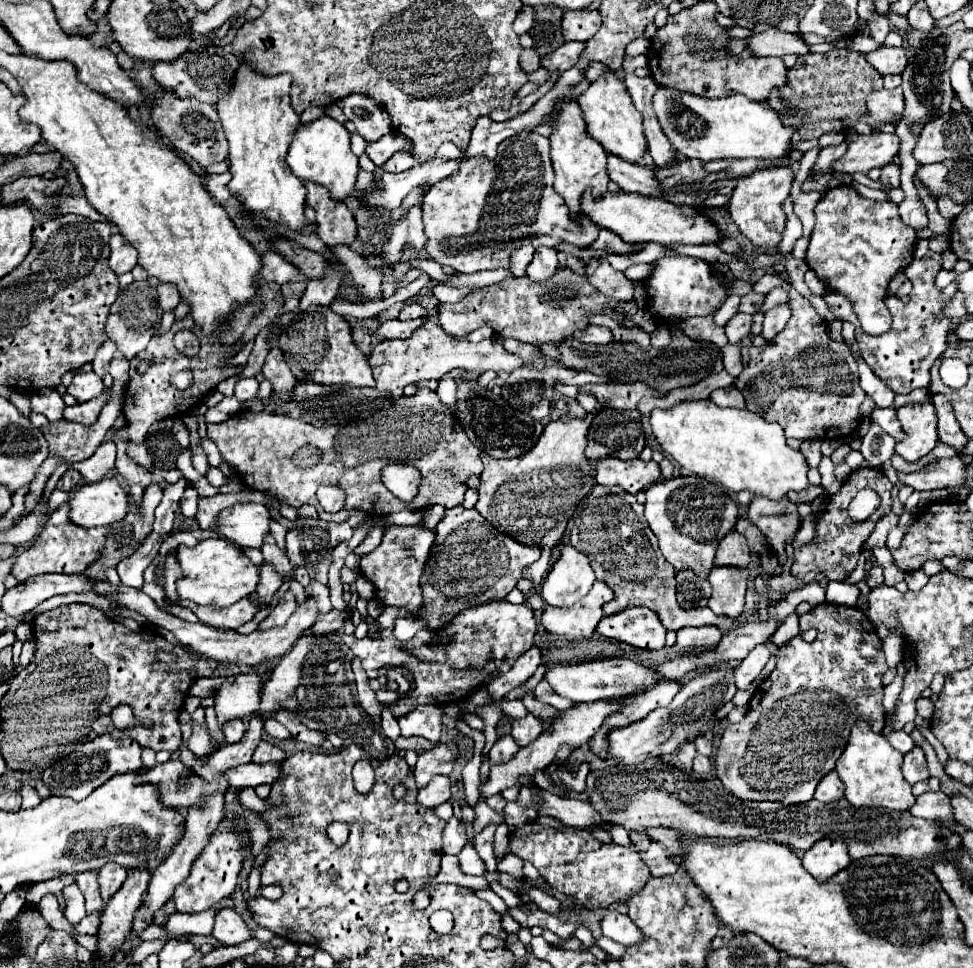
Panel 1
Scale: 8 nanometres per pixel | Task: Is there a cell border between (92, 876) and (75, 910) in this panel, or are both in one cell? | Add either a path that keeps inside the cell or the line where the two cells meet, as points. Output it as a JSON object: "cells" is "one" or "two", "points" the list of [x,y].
{"cells":"two","points":[[74,884],[77,885],[79,892],[82,892],[83,900],[86,901],[86,911],[88,914]]}

